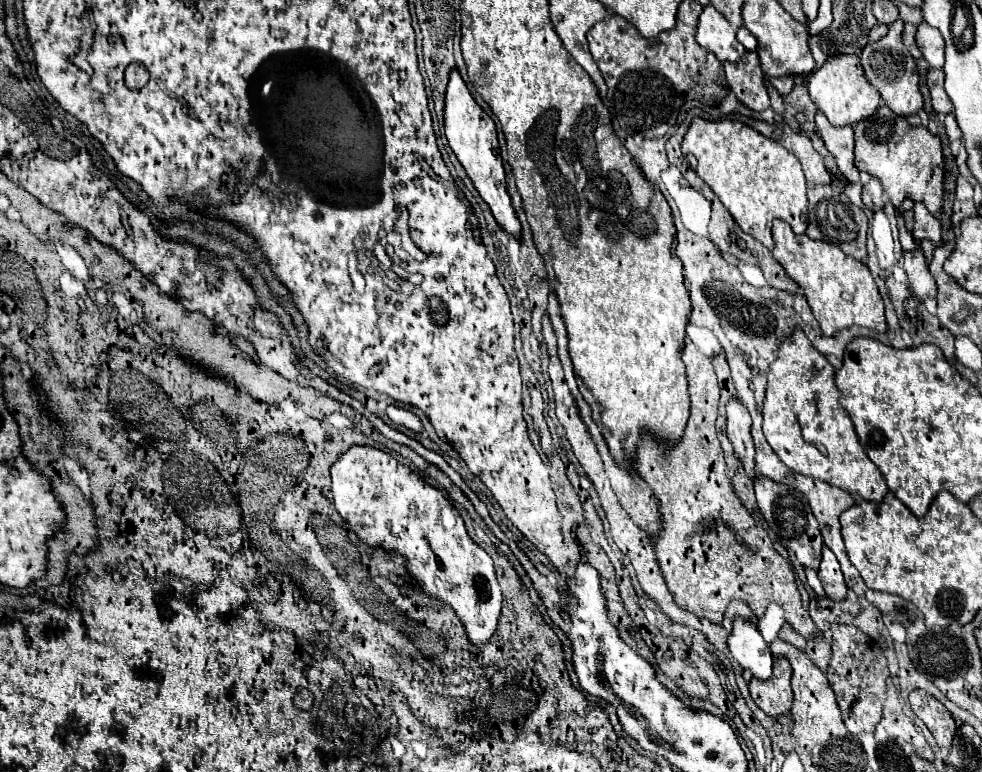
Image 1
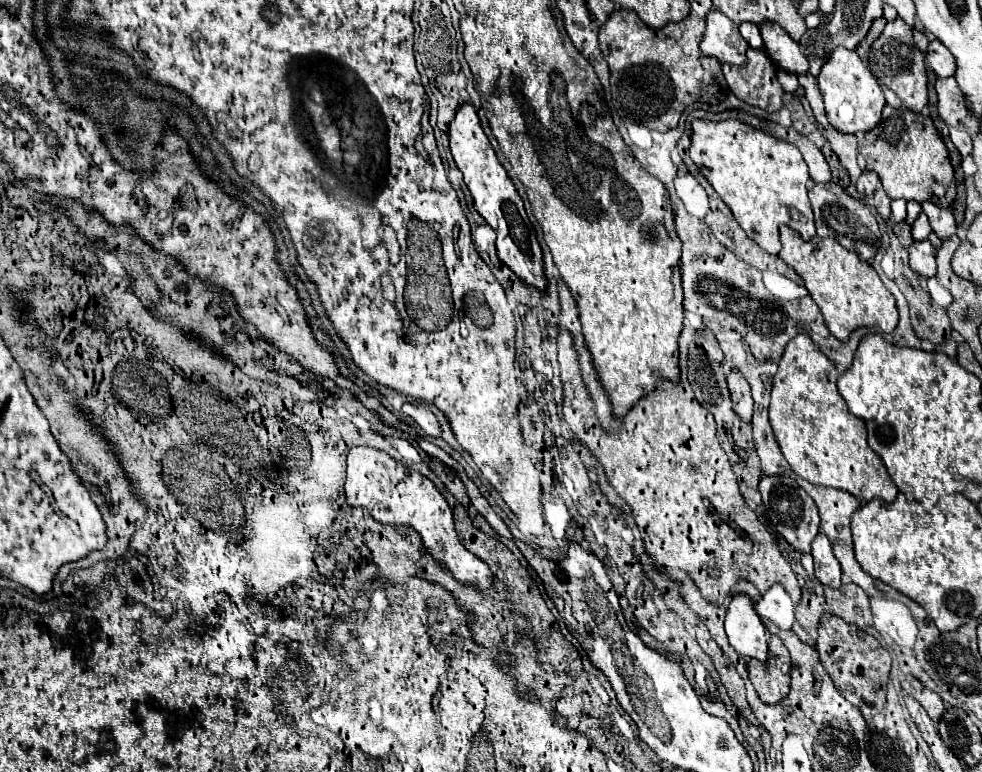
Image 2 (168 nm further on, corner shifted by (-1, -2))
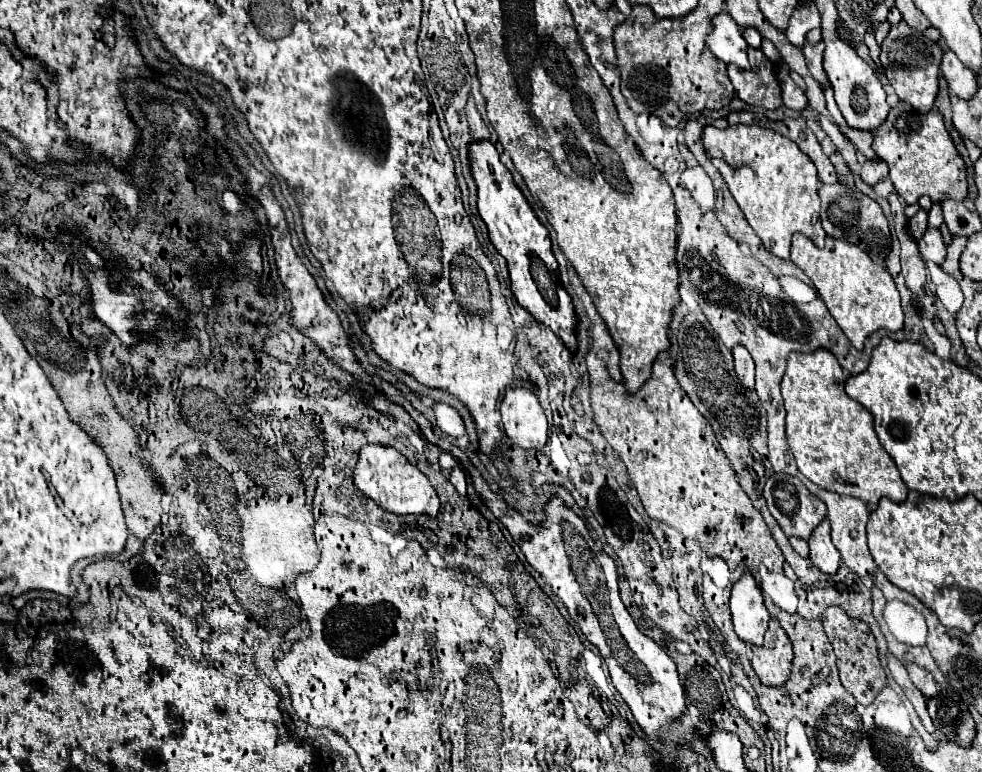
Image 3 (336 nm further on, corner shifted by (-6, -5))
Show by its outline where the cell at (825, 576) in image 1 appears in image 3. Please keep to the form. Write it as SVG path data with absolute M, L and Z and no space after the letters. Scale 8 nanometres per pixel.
M824 519L818 529L814 529L810 541L810 559L826 575L836 575L840 567L840 553L830 541L830 523Z

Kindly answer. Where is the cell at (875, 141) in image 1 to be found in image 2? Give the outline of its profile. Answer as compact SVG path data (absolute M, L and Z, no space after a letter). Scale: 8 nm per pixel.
M883 108L881 122L865 134L861 154L867 160L867 170L875 170L889 198L935 202L949 208L957 194L955 170L949 162L949 152L939 138L929 116L915 114L907 108Z

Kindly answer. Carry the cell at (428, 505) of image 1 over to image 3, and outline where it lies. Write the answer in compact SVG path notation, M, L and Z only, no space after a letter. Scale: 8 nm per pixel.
M364 445L358 453L358 463L354 467L354 487L370 497L380 509L394 515L428 515L430 519L440 513L440 499L430 485L428 477L418 471L400 451L382 445Z

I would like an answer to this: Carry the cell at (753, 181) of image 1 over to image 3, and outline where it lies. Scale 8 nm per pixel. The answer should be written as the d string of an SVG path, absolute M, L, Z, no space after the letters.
M708 125L702 143L708 159L724 177L746 221L770 253L788 259L794 233L806 235L818 249L822 249L826 233L820 227L816 169L794 141L758 125L732 125L726 129Z

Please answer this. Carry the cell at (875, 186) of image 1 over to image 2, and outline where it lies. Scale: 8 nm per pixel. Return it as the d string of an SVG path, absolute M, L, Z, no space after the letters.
M865 170L865 172L859 176L859 180L857 180L857 184L855 184L855 186L857 186L857 192L859 192L861 196L869 198L869 196L875 192L877 184L879 184L879 178L877 178L877 174L873 174L873 172Z

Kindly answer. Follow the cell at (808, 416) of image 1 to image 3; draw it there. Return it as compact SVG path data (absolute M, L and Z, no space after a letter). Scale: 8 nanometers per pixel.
M820 347L812 353L788 355L788 367L780 387L788 413L786 437L798 469L818 487L840 495L854 495L868 503L870 509L882 497L900 503L906 499L908 487L876 437L870 411L846 395L844 383L846 373L828 349Z

